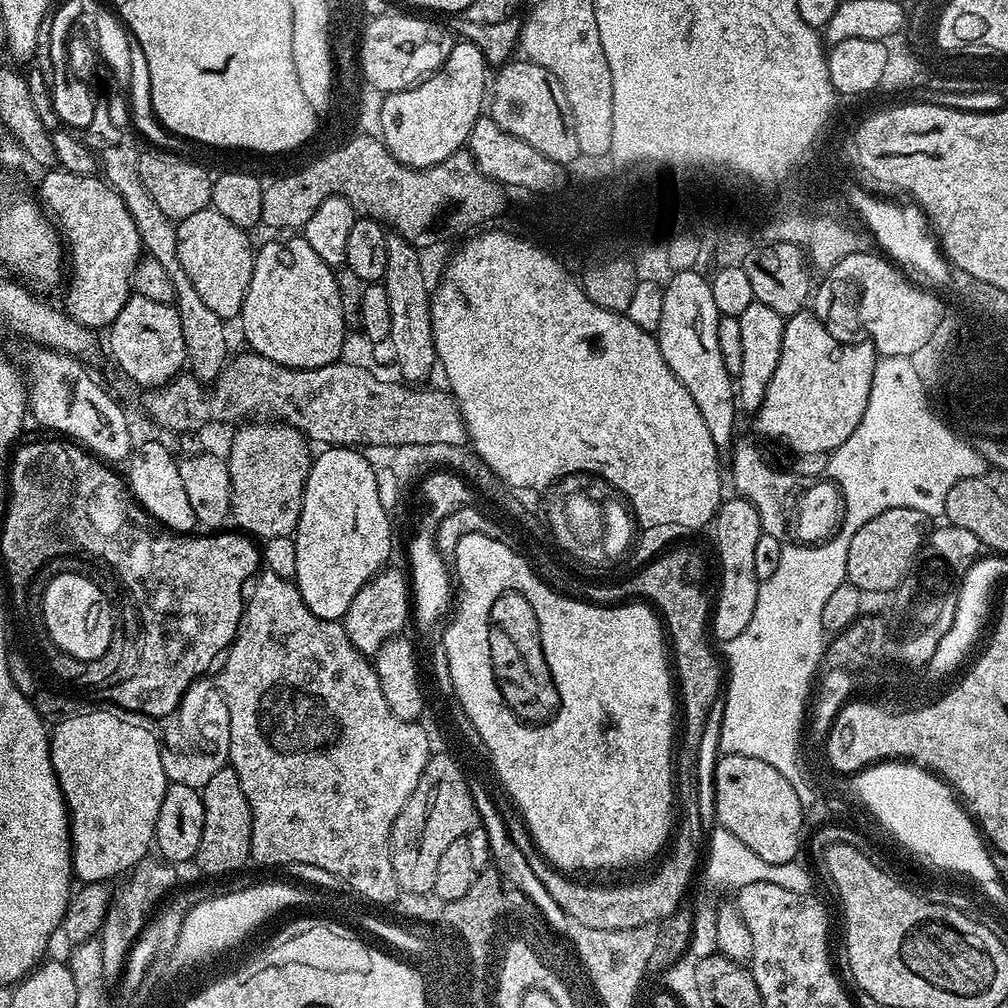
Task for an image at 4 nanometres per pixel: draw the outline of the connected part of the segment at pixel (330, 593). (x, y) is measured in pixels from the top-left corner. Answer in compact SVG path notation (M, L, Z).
M335 446L325 447L321 452L324 453L321 456L317 455L313 459L312 468L308 472L306 486L304 487L302 514L298 518L298 526L294 533L297 548L297 570L294 583L297 590L302 594L306 606L310 606L310 610L314 614L318 614L318 618L340 620L346 614L350 602L354 602L354 594L358 594L358 590L362 590L362 586L366 586L366 582L371 580L377 572L381 571L389 563L388 555L392 552L392 524L388 521L391 520L389 512L384 509L382 501L378 498L381 487L377 469L375 467L372 469L371 462L363 456L365 453L354 448L337 448Z

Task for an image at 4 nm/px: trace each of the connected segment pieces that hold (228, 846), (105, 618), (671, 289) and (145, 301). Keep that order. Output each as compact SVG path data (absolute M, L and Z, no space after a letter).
M226 766L206 782L202 789L203 798L207 801L207 823L202 830L202 842L194 861L208 876L224 876L227 872L236 872L244 863L249 863L252 855L252 815L242 794L238 774L231 766Z
M62 573L48 582L42 598L45 630L56 648L84 661L102 658L110 646L113 611L106 594L81 573Z
M695 267L673 271L668 284L663 285L662 316L654 335L660 344L662 358L666 358L666 366L670 366L678 382L686 386L690 398L694 398L694 406L698 406L702 414L702 422L706 422L706 430L710 430L710 438L716 443L717 449L724 450L733 443L737 435L735 432L738 401L733 377L728 375L726 362L722 358L722 350L718 350L718 322L721 315L718 306L714 306L712 281L707 275L703 276L702 273L696 271Z
M132 295L122 306L122 314L114 318L111 328L107 329L108 348L116 359L116 364L136 384L141 384L141 389L151 390L161 388L175 376L181 375L186 364L186 342L182 338L182 322L178 318L175 307L172 304L162 302L150 302L150 298Z

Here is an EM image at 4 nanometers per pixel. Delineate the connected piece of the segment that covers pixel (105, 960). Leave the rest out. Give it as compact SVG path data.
M145 858L136 863L136 867L123 881L125 882L124 889L120 893L115 893L108 912L105 914L104 924L99 929L98 939L102 946L102 970L105 981L116 982L121 979L121 973L125 968L131 948L149 922L144 917L144 913L152 916L157 911L156 903L160 904L164 900L163 892L173 891L177 869L163 859L152 859Z

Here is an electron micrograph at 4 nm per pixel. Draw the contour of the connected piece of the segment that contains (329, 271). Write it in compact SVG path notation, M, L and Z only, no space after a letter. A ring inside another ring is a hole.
M302 238L272 240L261 248L259 245L255 257L250 286L238 317L238 324L244 327L248 339L247 347L287 368L317 368L337 363L344 348L346 325L333 265L322 262Z

